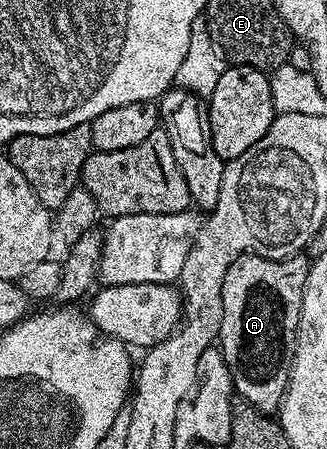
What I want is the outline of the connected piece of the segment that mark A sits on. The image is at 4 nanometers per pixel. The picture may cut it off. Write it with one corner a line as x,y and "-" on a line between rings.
244,253
237,257
223,279
223,323
219,348
233,376
236,396
242,397
261,413
276,414
289,385
289,366
293,360
293,343
297,339
297,324
303,303
303,287
311,261
308,256
298,255
283,259
267,259
258,253

